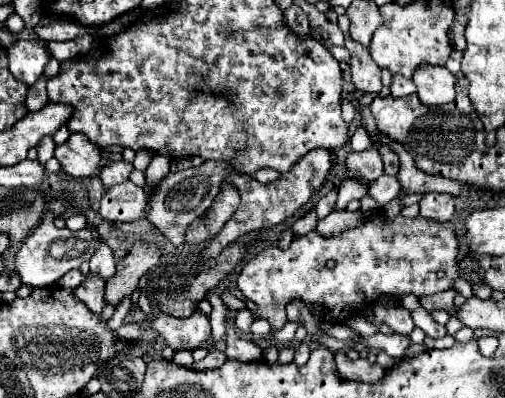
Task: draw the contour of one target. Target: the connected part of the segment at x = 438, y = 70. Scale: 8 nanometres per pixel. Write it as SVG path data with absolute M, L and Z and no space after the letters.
M421 66L413 74L417 96L425 106L439 106L453 102L457 78L445 66Z

